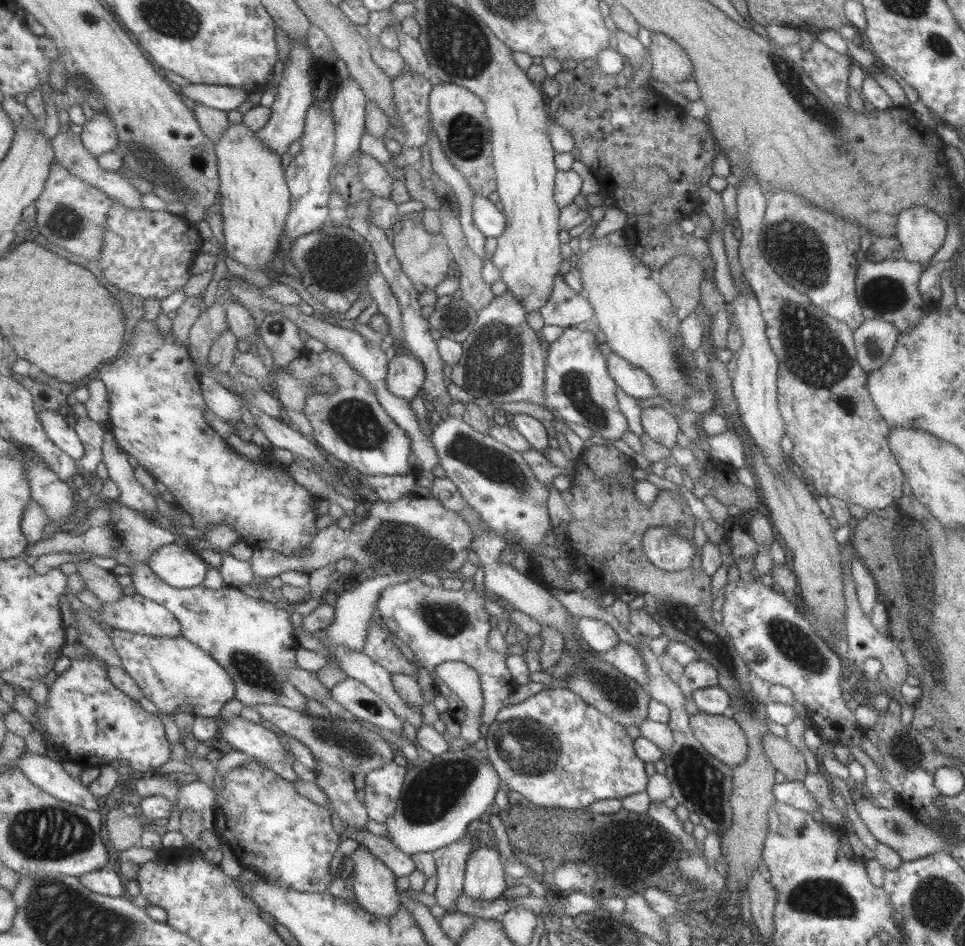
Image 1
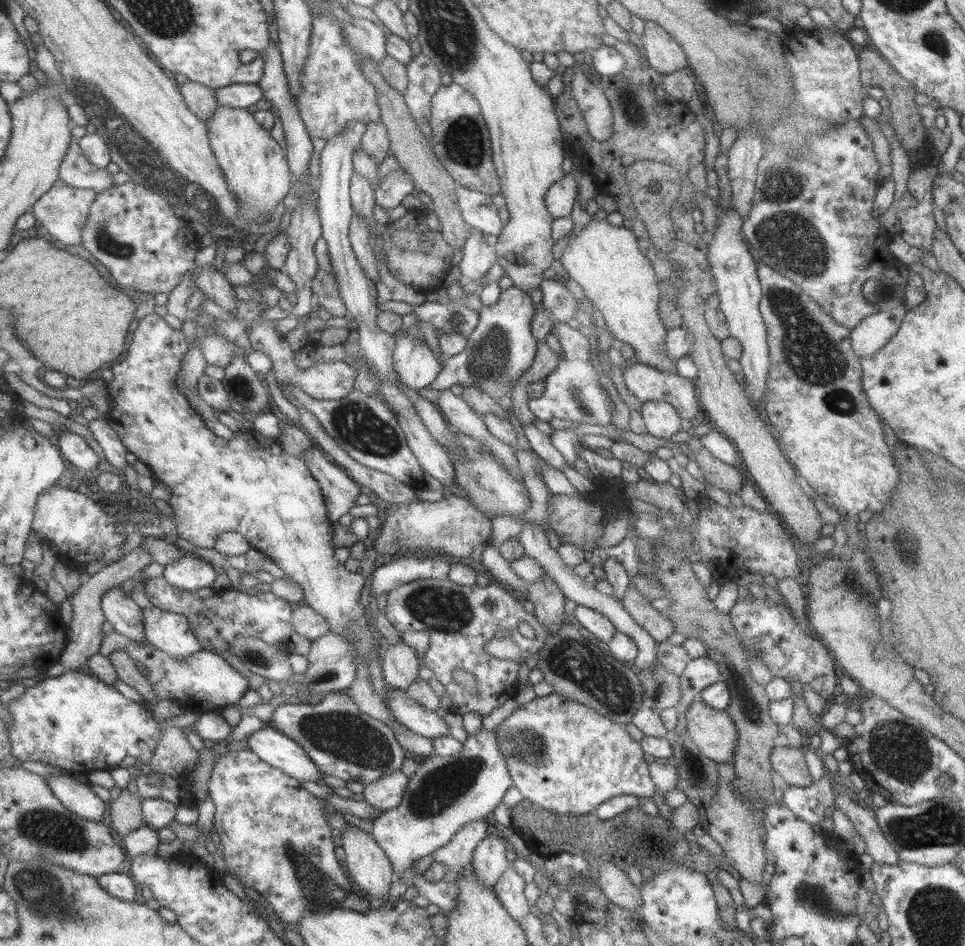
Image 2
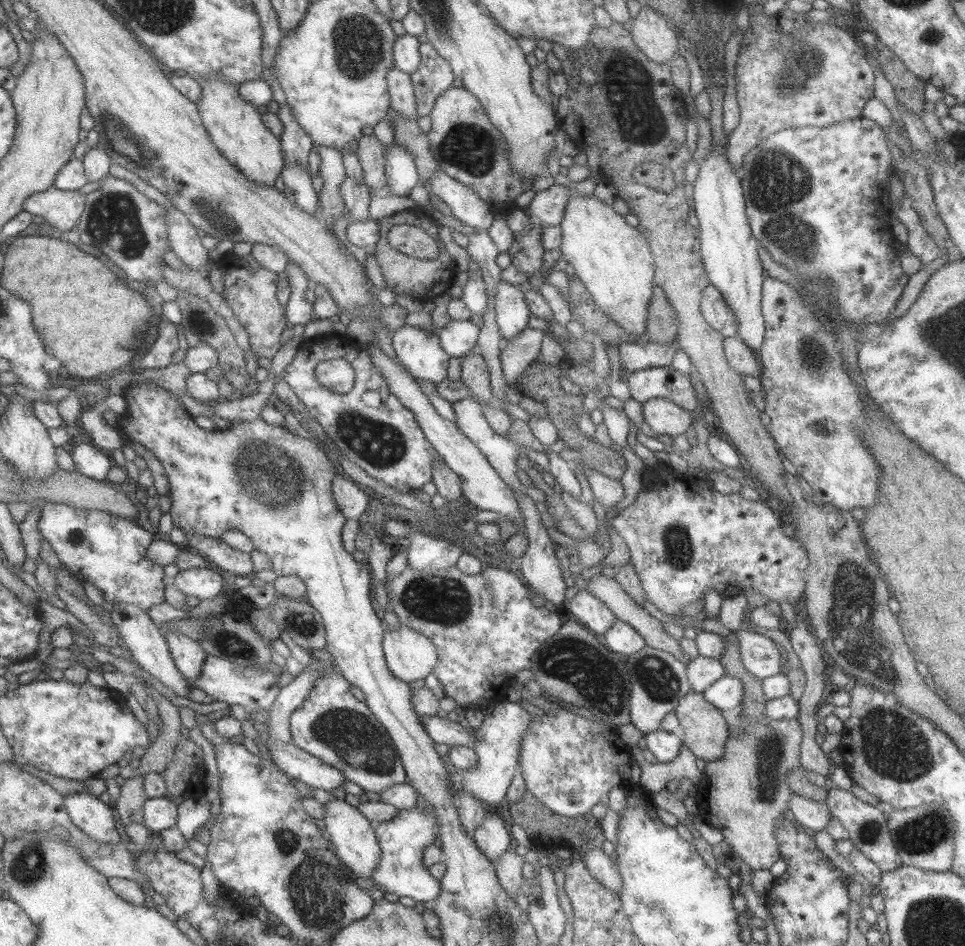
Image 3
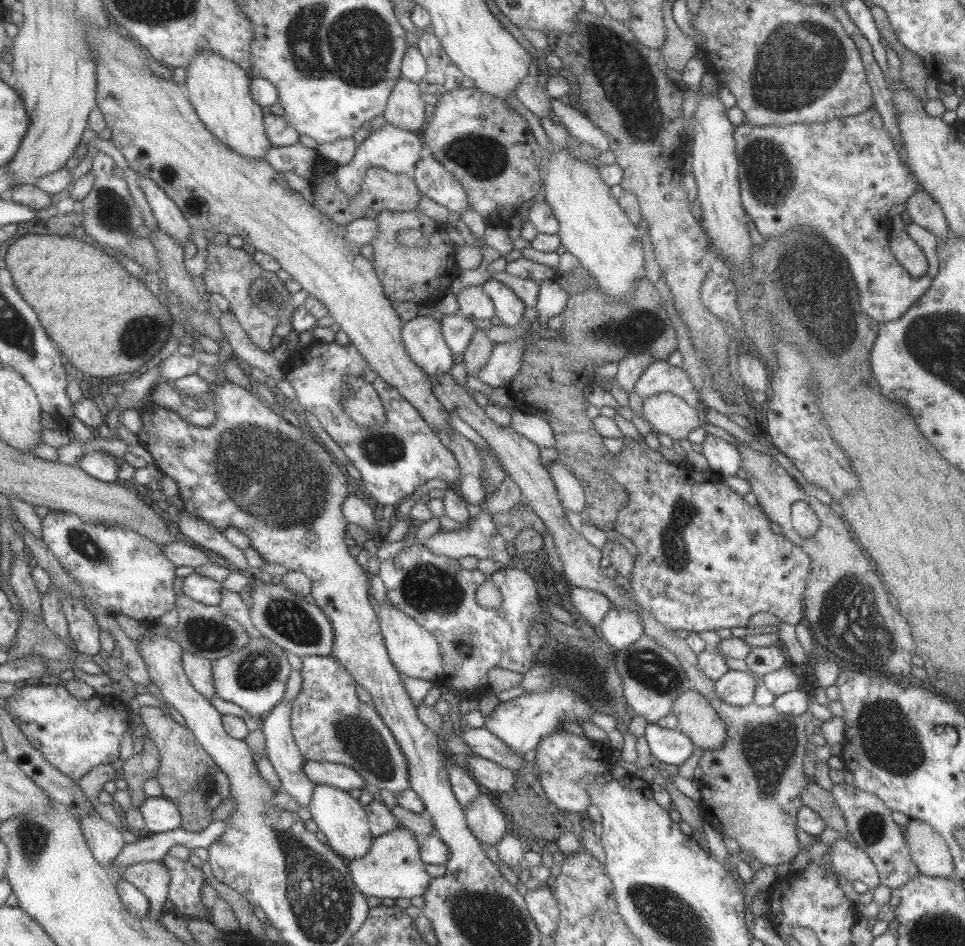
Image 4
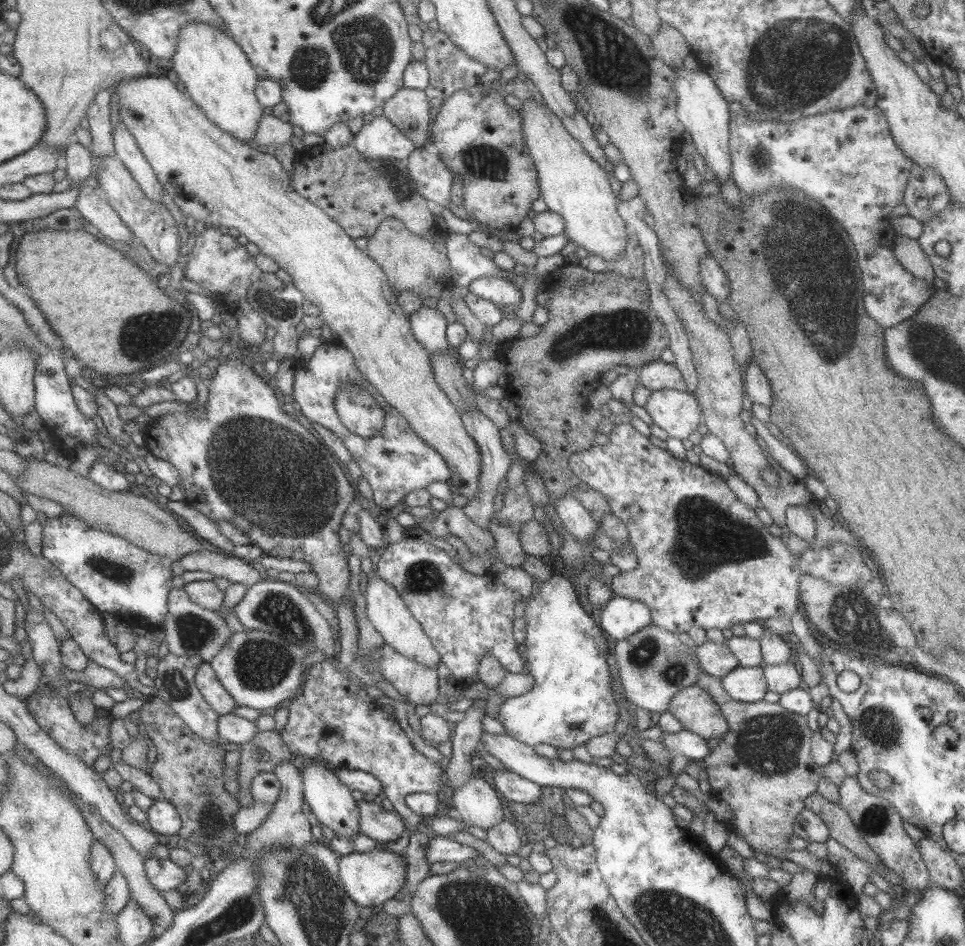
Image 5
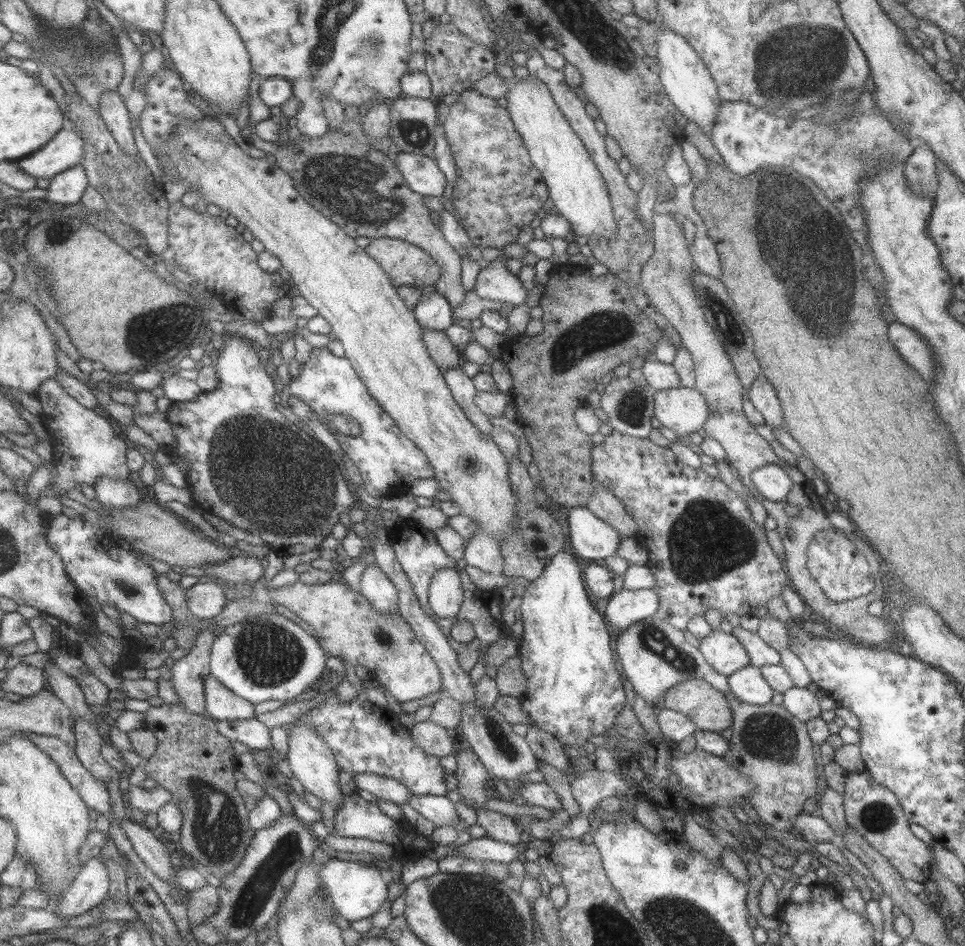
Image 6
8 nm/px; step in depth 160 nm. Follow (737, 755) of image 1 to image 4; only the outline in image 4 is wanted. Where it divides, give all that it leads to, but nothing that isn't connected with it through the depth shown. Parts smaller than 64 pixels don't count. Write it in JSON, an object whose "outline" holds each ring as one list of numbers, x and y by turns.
{"outline":[[694,688,679,694,670,712,676,716,678,730,703,752,715,751,725,742,725,723]]}

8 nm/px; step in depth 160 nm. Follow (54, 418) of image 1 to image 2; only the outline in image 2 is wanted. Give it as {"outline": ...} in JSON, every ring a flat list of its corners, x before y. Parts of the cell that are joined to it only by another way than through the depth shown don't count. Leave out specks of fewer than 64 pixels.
{"outline":[[62,427,59,428,58,437,61,452,71,467,85,472,87,475,97,468,101,458,95,454,95,450,89,446,89,442,85,443,85,437]]}

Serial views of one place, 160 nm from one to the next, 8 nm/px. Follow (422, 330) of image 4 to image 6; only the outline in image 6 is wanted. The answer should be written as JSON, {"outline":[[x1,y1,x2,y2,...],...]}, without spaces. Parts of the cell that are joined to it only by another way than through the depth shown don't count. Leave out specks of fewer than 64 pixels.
{"outline":[[438,293,421,297,412,311,414,318,422,328,445,330,452,323,452,312,449,303]]}

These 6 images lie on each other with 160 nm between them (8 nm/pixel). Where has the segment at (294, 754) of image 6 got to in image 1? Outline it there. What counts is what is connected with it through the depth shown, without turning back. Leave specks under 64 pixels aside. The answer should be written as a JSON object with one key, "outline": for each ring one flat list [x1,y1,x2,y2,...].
{"outline":[[361,845,350,858,355,871,352,883,356,903,367,914,390,918,400,905,396,876]]}

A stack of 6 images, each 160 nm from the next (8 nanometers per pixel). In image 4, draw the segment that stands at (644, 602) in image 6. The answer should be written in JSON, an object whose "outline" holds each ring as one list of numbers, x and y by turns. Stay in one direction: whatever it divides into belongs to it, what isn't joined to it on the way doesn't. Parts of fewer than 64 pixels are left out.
{"outline":[[612,607,595,632,599,632,603,640,615,650,623,650,639,639,643,629,639,617,634,612]]}

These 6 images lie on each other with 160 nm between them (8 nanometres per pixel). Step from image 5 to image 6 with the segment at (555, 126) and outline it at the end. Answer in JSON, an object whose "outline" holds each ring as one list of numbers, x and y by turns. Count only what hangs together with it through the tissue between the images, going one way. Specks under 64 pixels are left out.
{"outline":[[529,74,524,80,513,78,511,81,512,86,505,95,506,110,522,138,531,164,545,182,555,210,569,221,572,232,577,236,609,238,617,228,610,196,584,144,571,130,541,81,529,77]]}

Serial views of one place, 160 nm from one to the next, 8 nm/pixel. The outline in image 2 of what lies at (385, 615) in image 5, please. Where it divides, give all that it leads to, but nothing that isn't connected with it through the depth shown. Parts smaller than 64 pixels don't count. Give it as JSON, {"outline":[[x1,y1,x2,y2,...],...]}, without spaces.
{"outline":[[405,644,383,645,381,650,382,675,385,682,395,689,406,691,418,677,420,662,414,650]]}

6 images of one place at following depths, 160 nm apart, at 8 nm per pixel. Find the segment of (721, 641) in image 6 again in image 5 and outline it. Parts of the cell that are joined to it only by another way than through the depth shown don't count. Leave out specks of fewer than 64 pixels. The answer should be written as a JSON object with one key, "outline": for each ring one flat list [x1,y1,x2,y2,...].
{"outline":[[725,640,720,644,706,641,694,648,694,652,700,668,718,679,738,666,737,659,729,651]]}

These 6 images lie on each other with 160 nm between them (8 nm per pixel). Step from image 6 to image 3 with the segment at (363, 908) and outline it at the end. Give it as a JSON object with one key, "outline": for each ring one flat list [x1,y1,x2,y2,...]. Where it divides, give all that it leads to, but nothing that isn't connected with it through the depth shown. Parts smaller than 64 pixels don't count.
{"outline":[[425,803,423,811,417,805,400,810,392,819,374,824,374,833,381,849,377,868,370,879,381,893,391,892,399,896,408,896,416,902,434,900,440,891,440,884,422,863,425,848,434,844,438,838,438,824,429,803]]}

